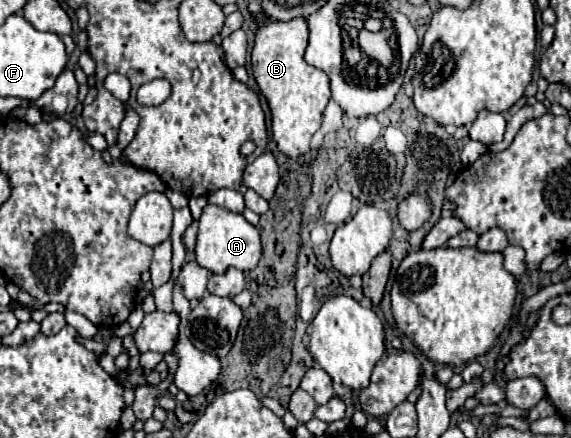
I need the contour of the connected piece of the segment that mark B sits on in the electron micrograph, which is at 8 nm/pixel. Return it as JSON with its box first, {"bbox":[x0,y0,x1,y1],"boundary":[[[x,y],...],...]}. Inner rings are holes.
{"bbox":[252,17,330,157],"boundary":[[[304,17],[290,21],[270,21],[256,31],[252,49],[252,73],[268,99],[272,113],[272,137],[278,149],[288,157],[300,157],[310,151],[310,139],[322,125],[322,111],[330,99],[330,79],[324,71],[304,61],[308,43],[308,25]]]}

